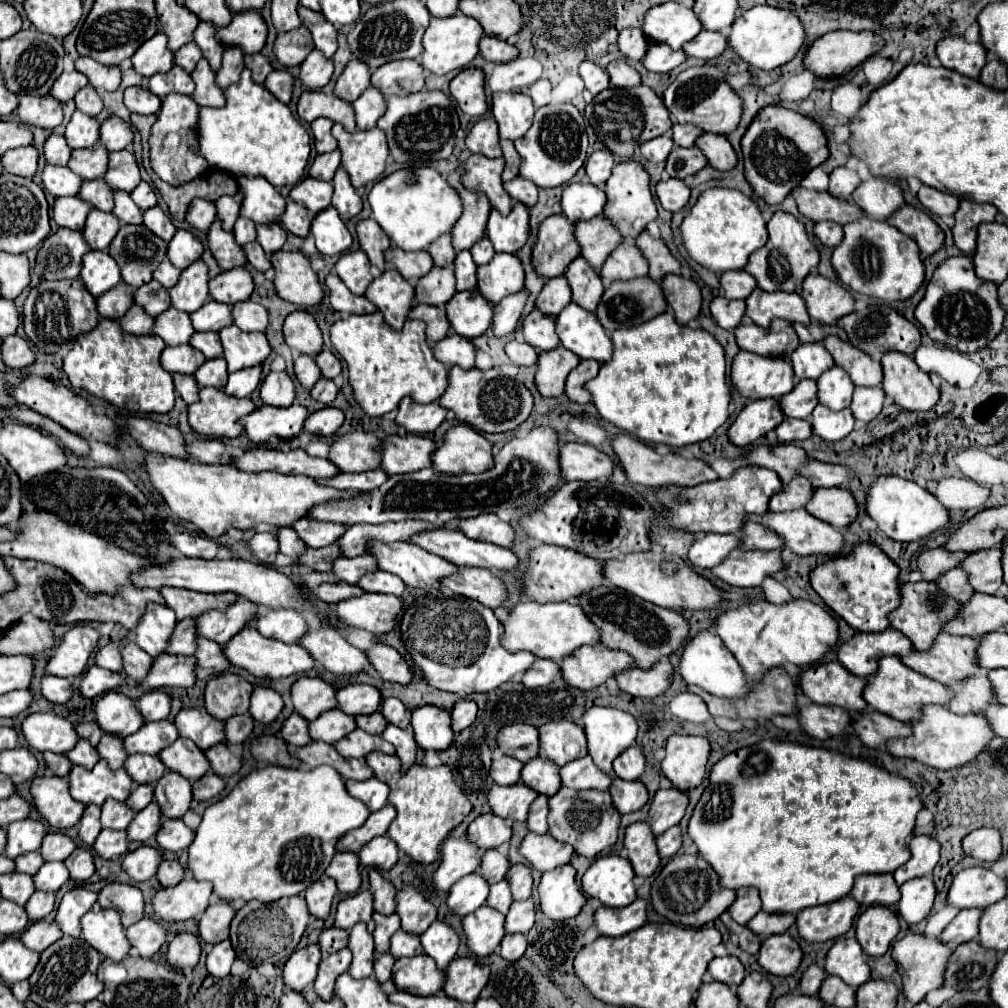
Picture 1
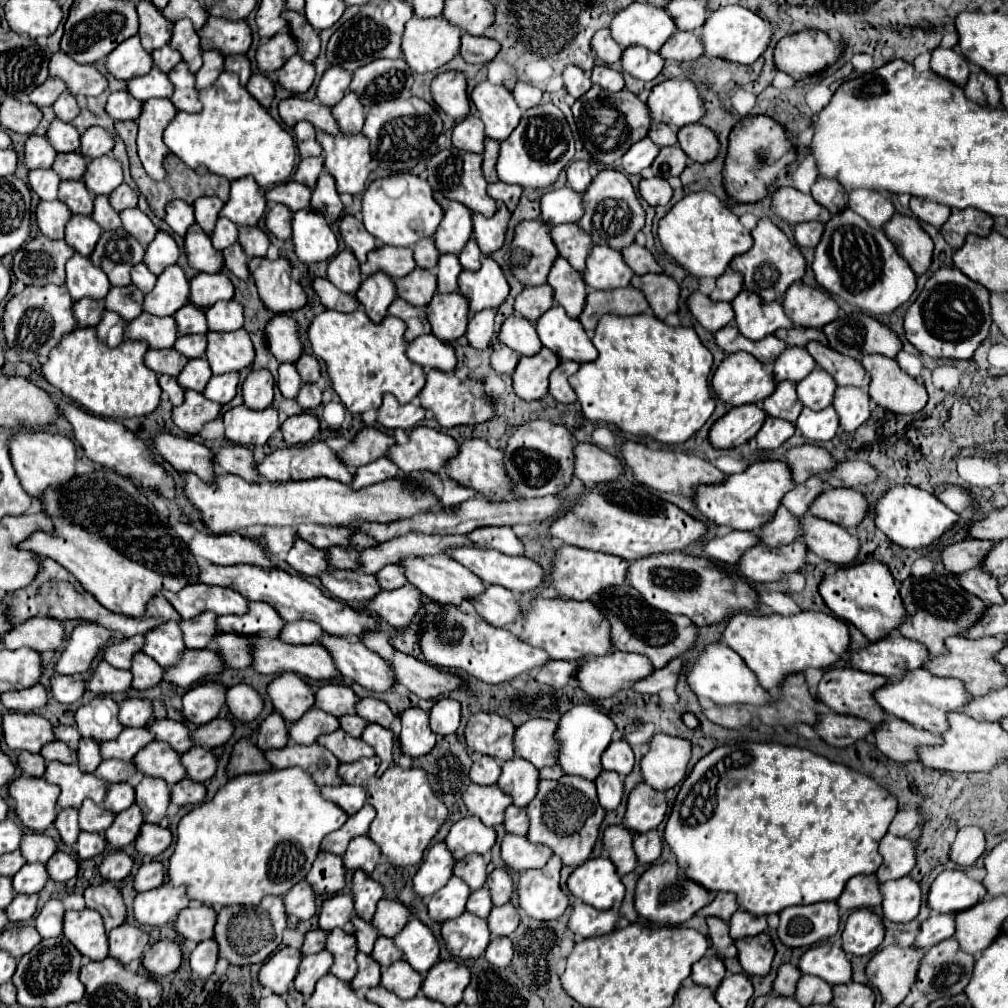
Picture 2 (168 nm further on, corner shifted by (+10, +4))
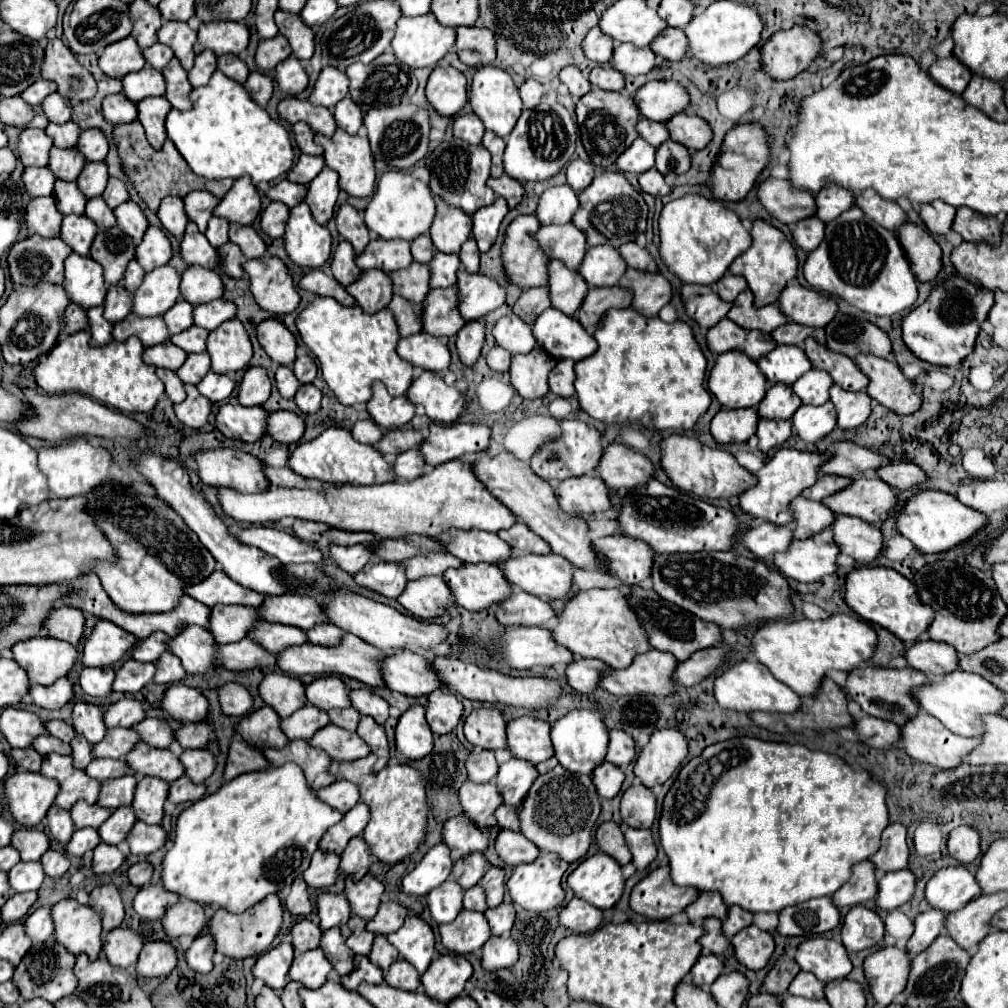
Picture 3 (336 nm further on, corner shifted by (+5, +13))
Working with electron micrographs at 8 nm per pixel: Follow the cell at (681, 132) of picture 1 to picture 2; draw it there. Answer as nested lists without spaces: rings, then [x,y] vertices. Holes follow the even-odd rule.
[[[652,122],[650,130],[648,130],[648,138],[650,138],[654,144],[658,144],[660,148],[664,148],[664,146],[674,146],[674,144],[678,142],[678,140],[676,140],[676,128],[672,128],[672,126],[662,126],[662,124],[656,126],[656,122]]]

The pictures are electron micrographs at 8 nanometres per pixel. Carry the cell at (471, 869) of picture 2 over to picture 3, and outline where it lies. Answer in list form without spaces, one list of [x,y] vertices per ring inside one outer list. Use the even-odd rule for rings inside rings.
[[[471,853],[467,857],[461,857],[455,867],[453,867],[453,877],[459,885],[463,885],[463,889],[469,889],[473,885],[477,885],[481,881],[481,877],[485,875],[485,867],[487,867],[487,859],[483,853]]]

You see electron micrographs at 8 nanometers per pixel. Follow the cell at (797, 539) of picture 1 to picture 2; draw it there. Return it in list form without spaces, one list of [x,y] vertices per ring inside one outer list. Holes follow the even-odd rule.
[[[812,516],[802,518],[802,528],[802,540],[816,556],[840,566],[850,566],[856,560],[860,552],[860,542],[854,532],[834,522],[826,522],[822,518]]]

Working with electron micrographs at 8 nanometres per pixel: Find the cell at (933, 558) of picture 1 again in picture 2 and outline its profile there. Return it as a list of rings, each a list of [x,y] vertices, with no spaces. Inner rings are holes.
[[[964,540],[960,544],[952,544],[942,552],[942,562],[948,572],[954,574],[964,574],[966,570],[972,570],[980,566],[990,552],[994,542],[990,540]]]

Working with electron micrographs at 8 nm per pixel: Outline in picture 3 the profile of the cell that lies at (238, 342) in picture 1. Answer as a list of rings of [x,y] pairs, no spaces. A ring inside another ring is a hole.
[[[239,319],[221,323],[209,333],[207,353],[211,355],[211,371],[235,373],[245,369],[253,357],[253,345]]]

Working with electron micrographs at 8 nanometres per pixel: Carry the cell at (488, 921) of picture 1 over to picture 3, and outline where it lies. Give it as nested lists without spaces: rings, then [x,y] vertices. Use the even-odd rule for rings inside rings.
[[[463,909],[455,921],[439,925],[441,943],[459,955],[473,953],[485,945],[485,941],[491,937],[489,923],[483,913]]]

